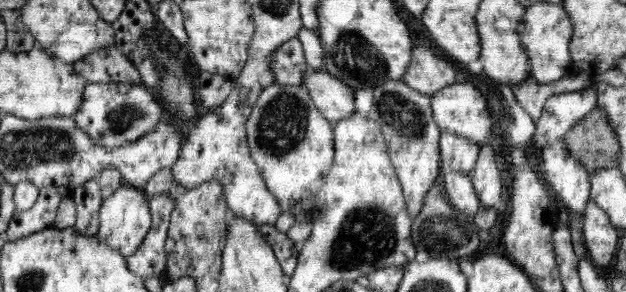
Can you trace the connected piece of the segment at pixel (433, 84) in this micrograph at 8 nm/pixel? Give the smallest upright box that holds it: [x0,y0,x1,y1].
[402,45,456,96]

